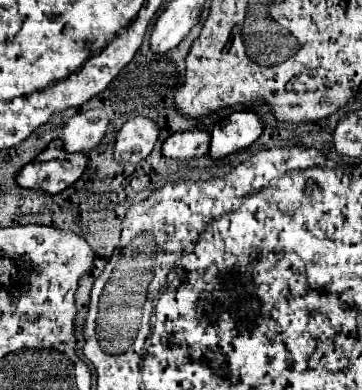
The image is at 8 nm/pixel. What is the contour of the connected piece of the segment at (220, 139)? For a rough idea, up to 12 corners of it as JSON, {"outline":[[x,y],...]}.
{"outline":[[249,110],[219,120],[211,156],[223,158],[251,146],[263,120]]}

